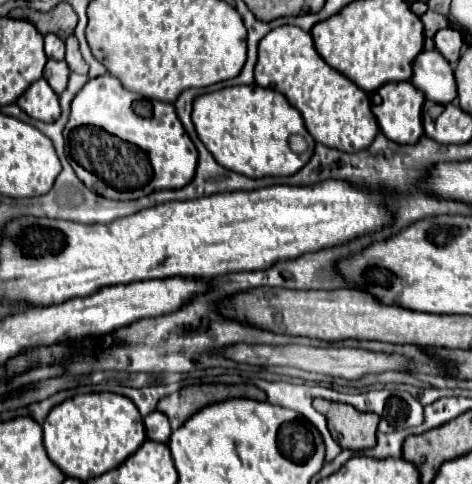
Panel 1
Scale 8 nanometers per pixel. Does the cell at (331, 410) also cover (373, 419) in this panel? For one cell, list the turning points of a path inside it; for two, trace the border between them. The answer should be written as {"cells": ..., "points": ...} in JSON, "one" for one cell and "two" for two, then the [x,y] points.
{"cells":"one","points":[[351,425]]}

